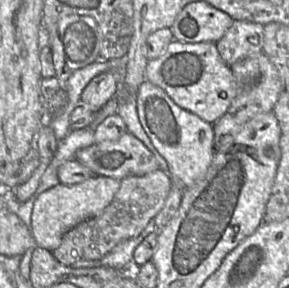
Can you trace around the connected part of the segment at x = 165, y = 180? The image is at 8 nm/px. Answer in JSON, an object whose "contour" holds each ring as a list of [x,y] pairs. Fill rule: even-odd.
{"contour":[[[157,169],[143,176],[127,176],[111,203],[94,218],[80,222],[66,232],[52,255],[63,265],[72,266],[80,260],[99,260],[121,242],[138,236],[148,222],[162,209],[170,192],[172,179]]]}

